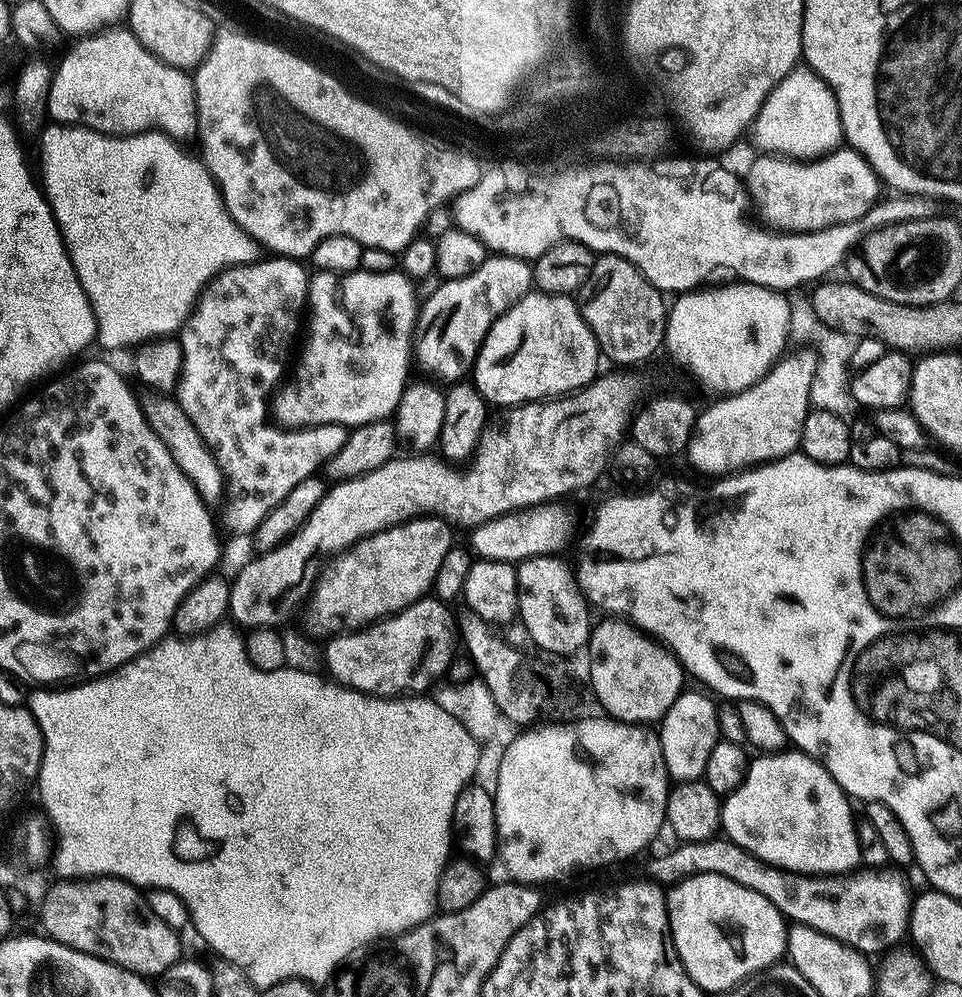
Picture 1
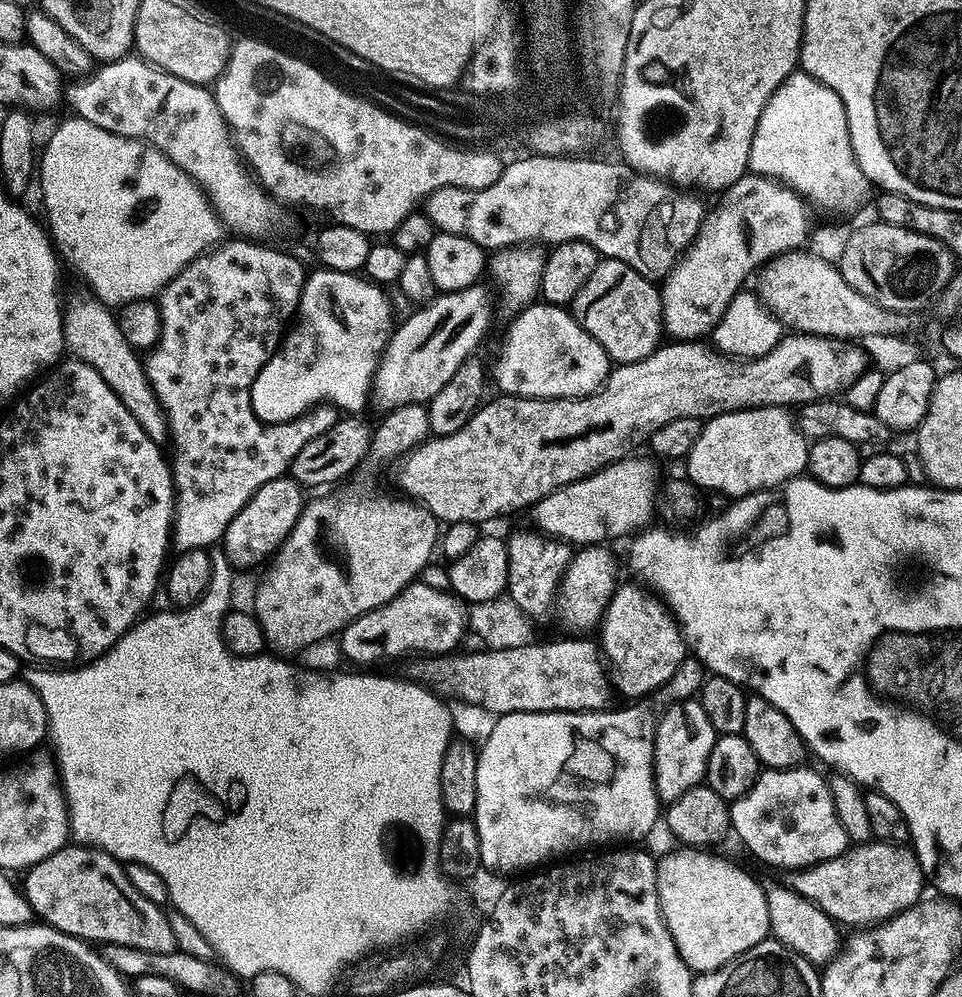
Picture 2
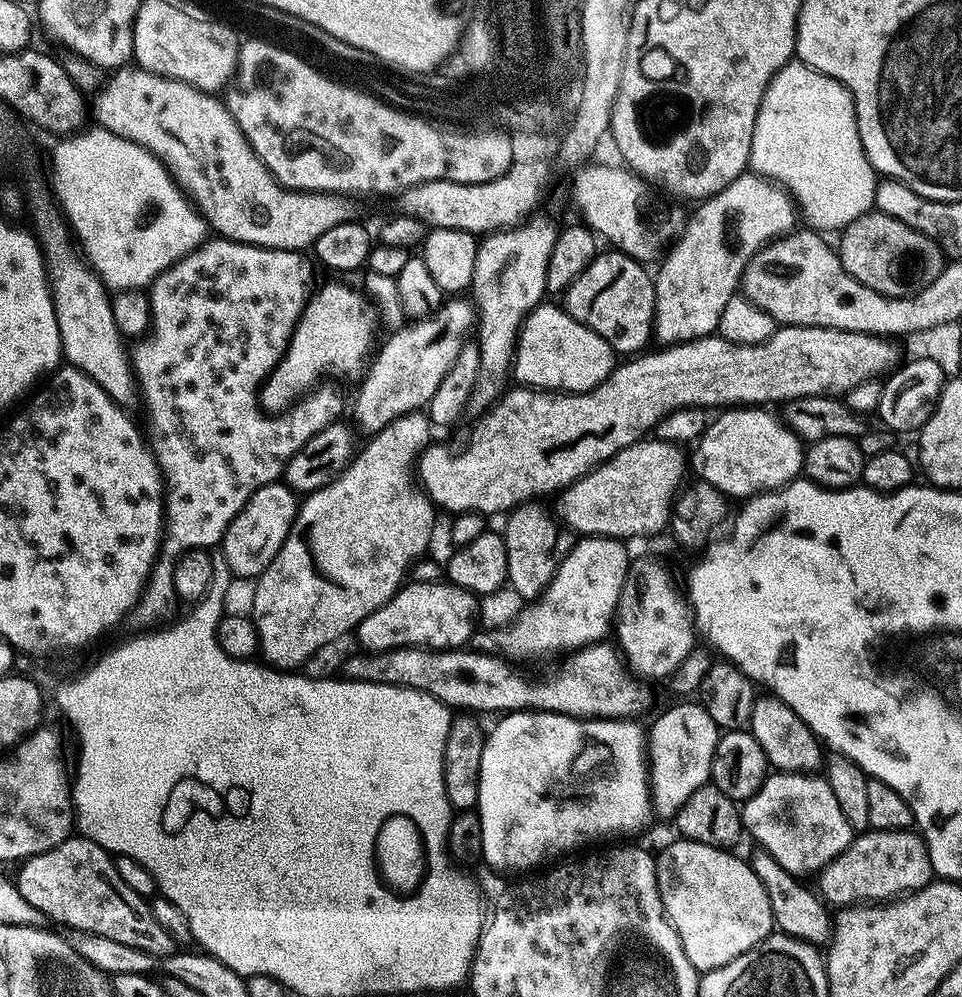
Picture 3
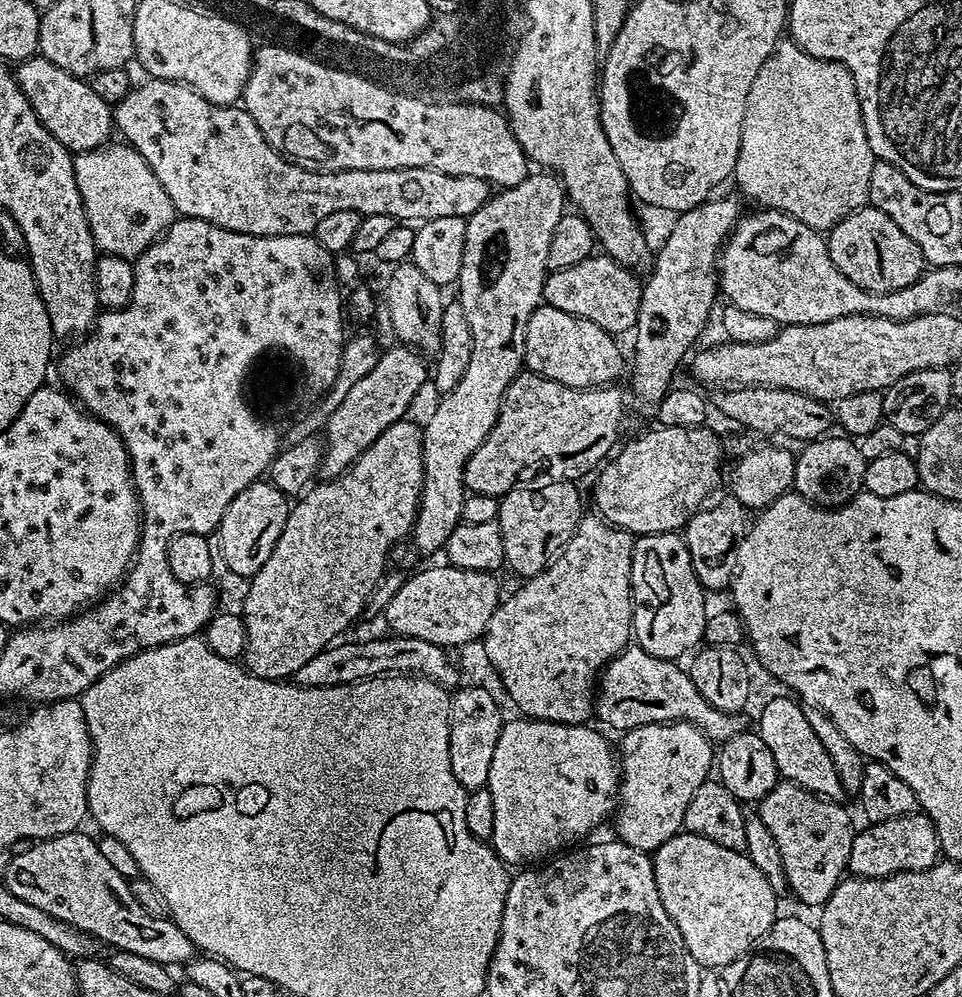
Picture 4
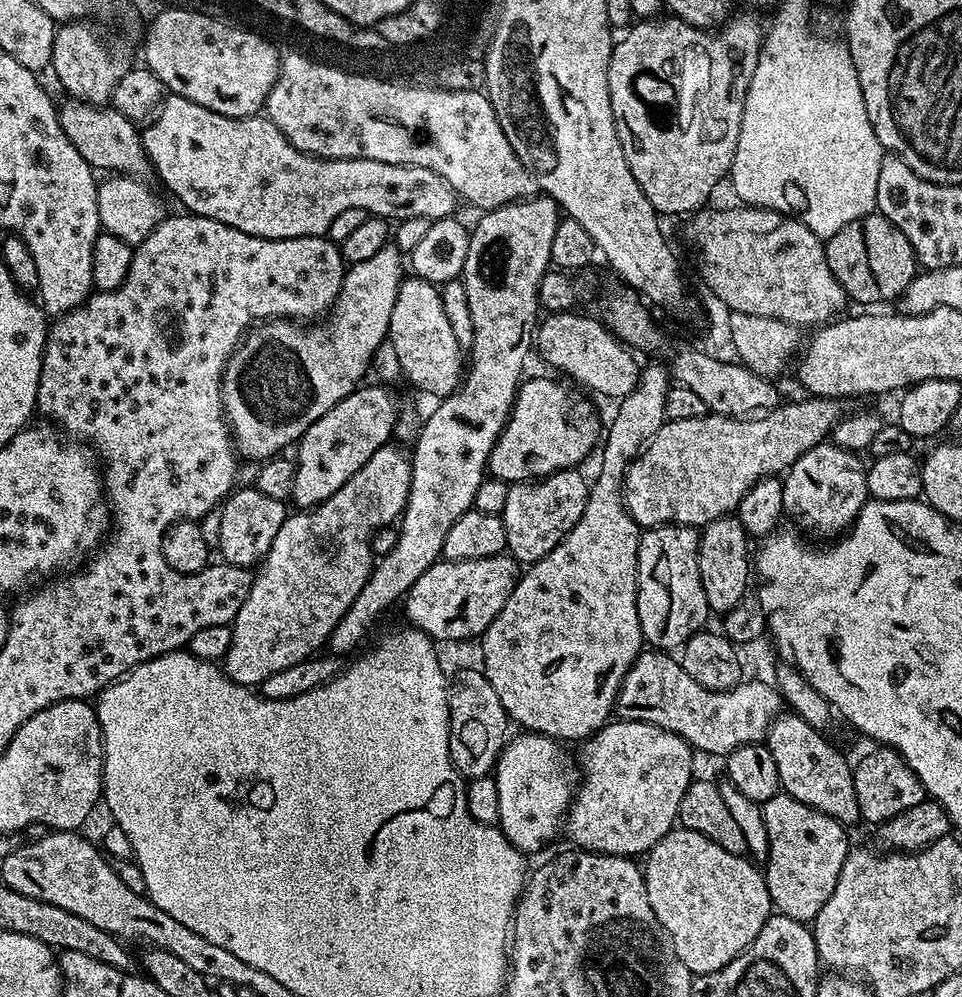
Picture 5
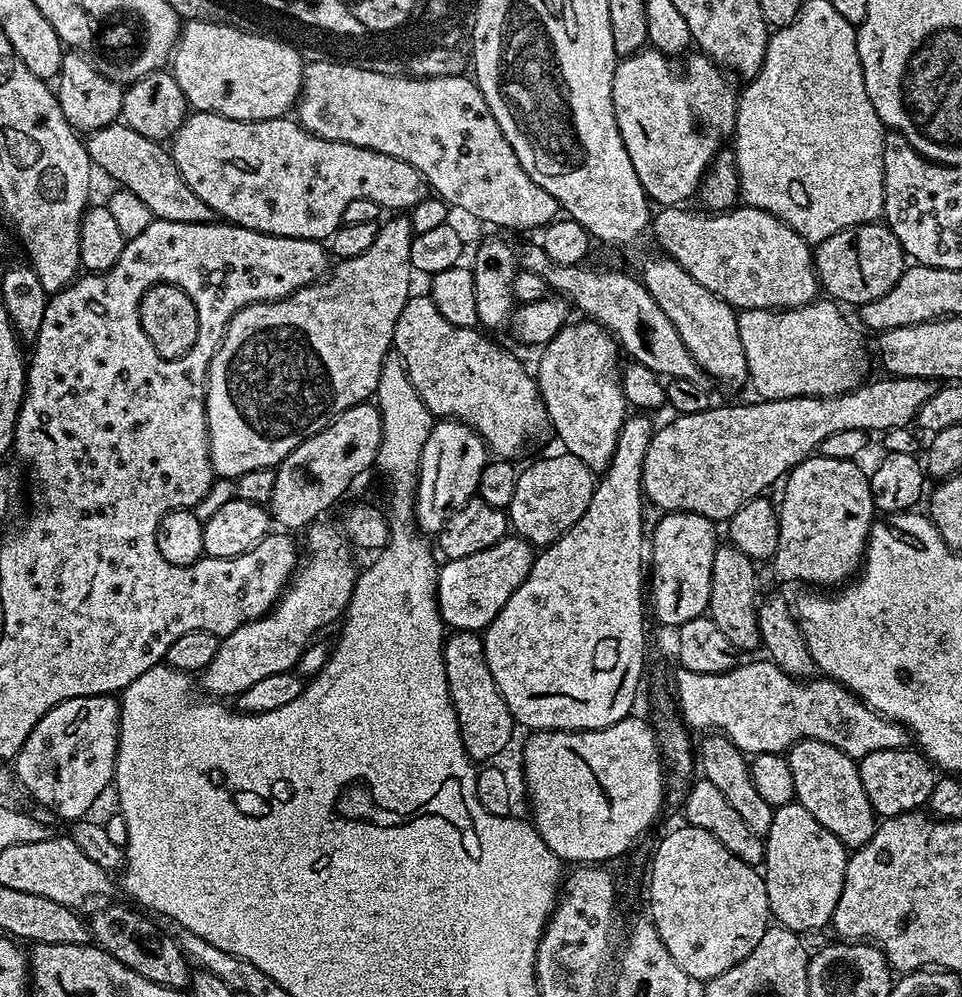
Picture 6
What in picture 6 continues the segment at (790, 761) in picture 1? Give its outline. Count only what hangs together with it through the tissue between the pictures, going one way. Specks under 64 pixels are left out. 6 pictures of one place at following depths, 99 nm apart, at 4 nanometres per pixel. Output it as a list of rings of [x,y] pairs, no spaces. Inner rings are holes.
[[[793,802],[775,809],[773,822],[770,823],[766,835],[762,865],[768,910],[775,923],[797,934],[812,932],[823,924],[825,927],[831,921],[832,911],[838,906],[838,898],[842,898],[849,855],[849,849],[844,847],[844,843],[834,834],[830,834],[830,830],[826,830],[826,826],[822,826],[822,822],[818,822],[818,818],[814,818],[814,814],[810,814],[810,810],[806,810],[801,804]]]

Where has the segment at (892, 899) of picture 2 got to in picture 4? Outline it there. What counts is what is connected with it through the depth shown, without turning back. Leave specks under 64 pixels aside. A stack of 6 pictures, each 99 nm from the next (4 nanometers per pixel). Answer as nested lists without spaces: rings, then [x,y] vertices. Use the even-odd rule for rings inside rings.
[[[917,810],[909,816],[899,816],[868,824],[852,837],[847,871],[853,877],[877,880],[896,872],[917,872],[934,866],[941,859],[940,843],[930,818]]]

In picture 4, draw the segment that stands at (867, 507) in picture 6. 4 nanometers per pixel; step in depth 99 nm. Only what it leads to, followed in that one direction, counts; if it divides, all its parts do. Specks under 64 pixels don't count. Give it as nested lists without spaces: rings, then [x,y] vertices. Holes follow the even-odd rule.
[[[825,434],[819,440],[803,445],[796,456],[795,491],[821,506],[839,506],[848,503],[864,487],[866,456],[860,453],[855,439],[844,434]]]

